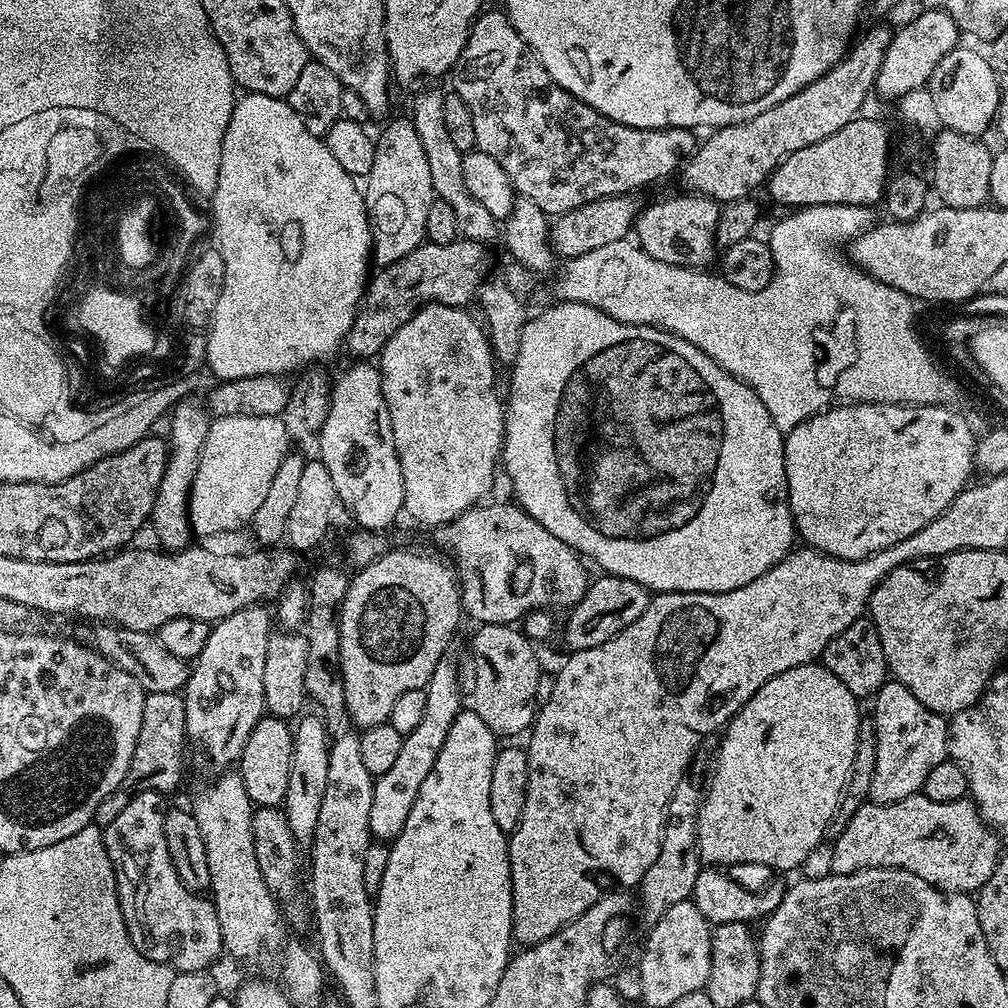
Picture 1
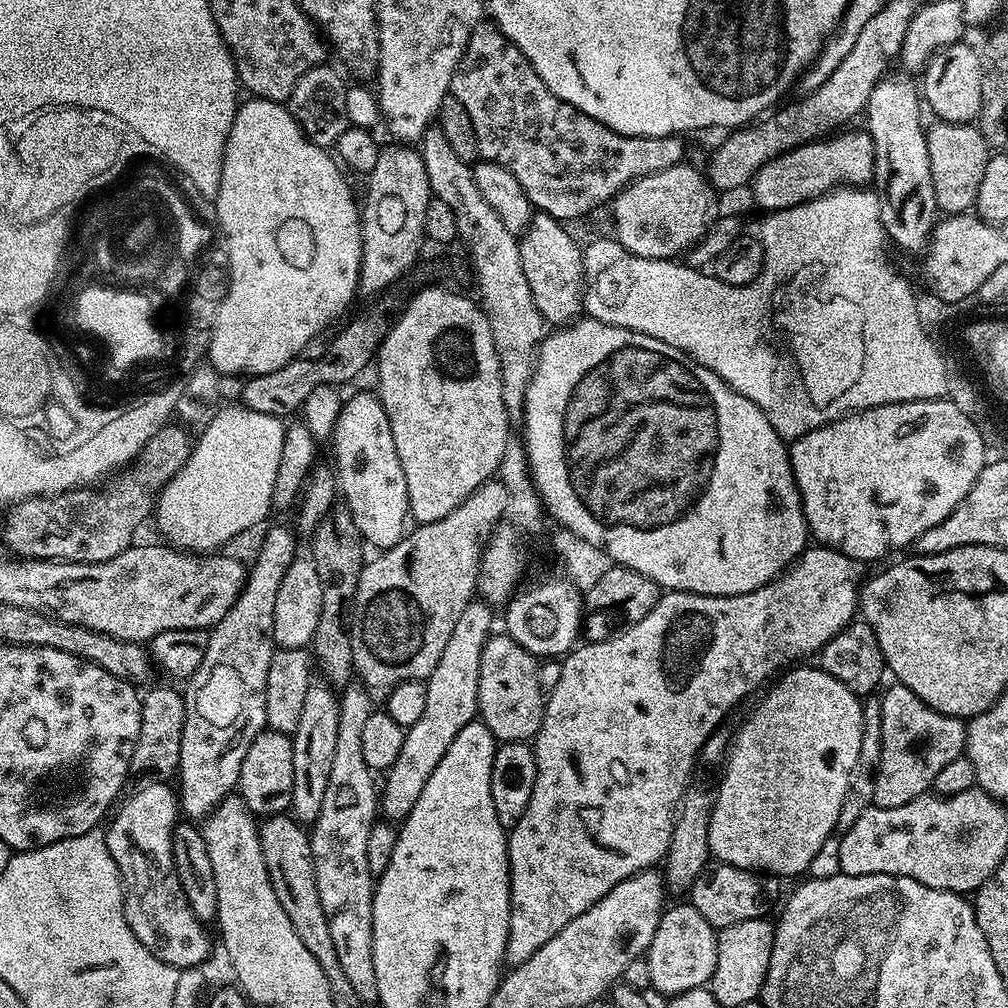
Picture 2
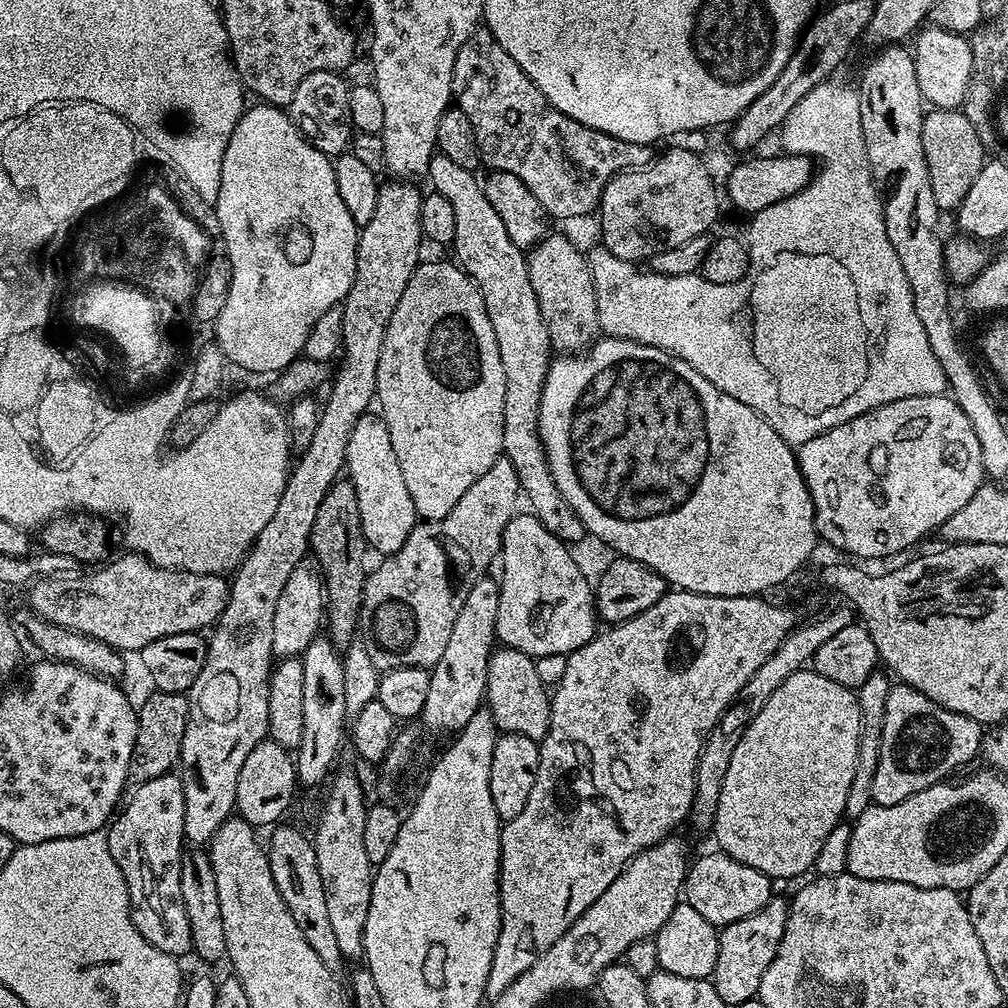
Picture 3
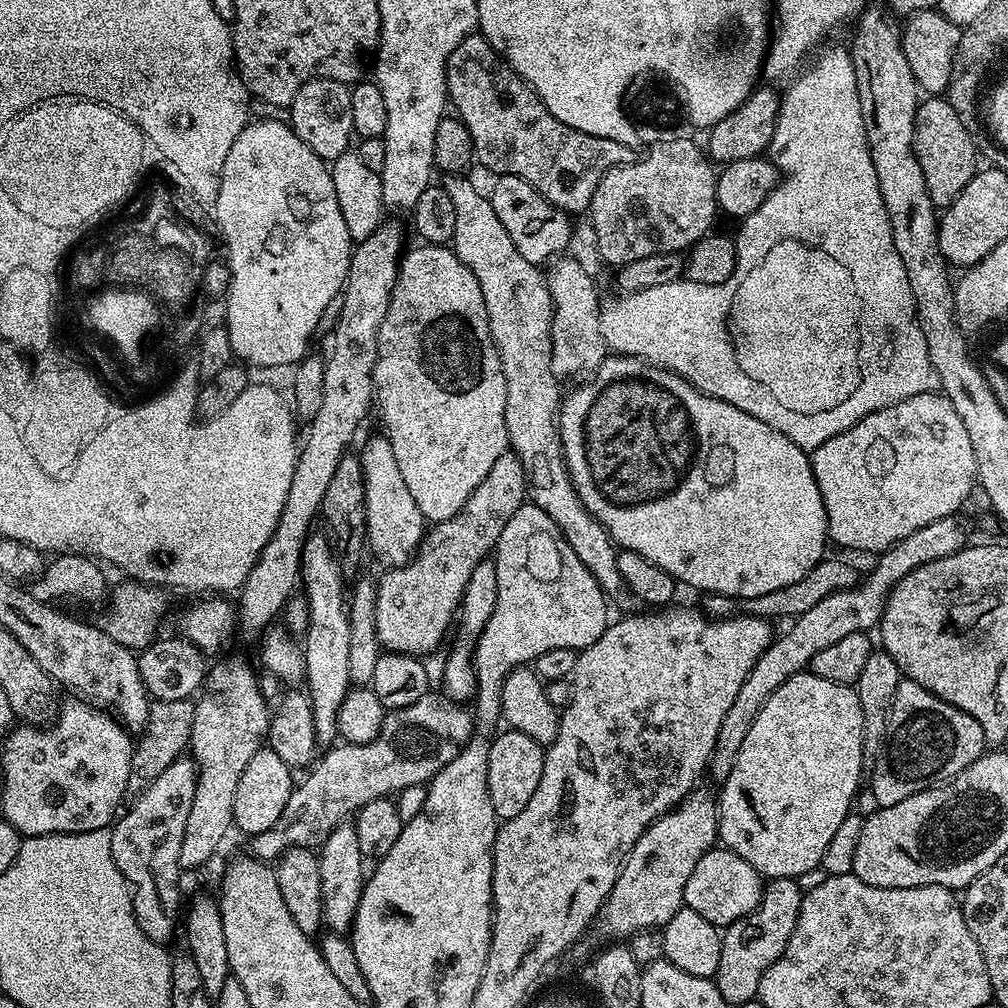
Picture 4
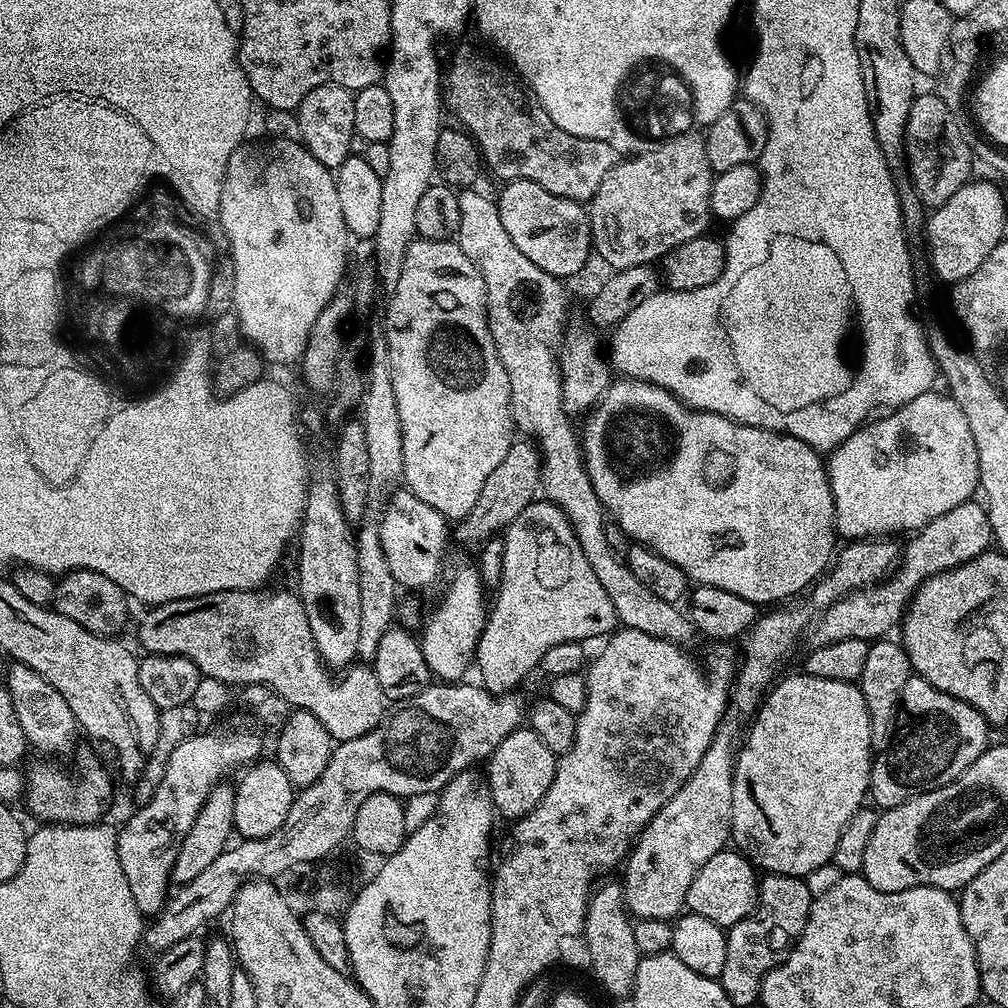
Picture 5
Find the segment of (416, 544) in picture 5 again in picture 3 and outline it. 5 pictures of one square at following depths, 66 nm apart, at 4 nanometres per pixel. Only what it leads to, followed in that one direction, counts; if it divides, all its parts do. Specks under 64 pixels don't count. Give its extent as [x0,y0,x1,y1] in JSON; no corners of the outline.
[344,414,418,554]

